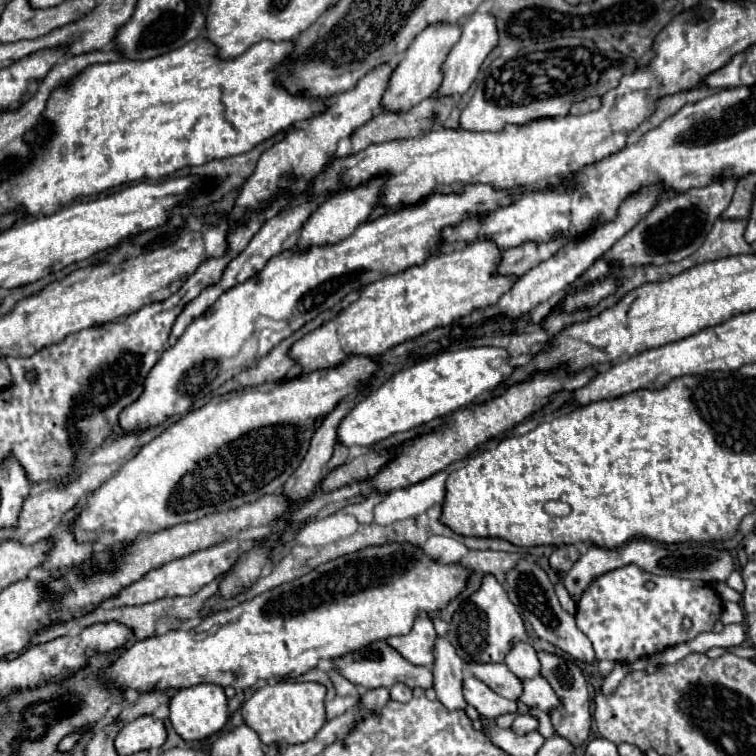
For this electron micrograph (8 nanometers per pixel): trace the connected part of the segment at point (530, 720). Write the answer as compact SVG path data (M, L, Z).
M517 715L517 719L513 721L513 731L517 733L517 735L525 735L525 733L531 733L531 731L535 731L539 727L539 721L537 721L537 717L531 717L531 715Z

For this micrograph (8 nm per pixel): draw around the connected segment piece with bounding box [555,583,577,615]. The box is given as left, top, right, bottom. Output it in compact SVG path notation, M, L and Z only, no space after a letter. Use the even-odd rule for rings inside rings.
M557 583L555 585L555 591L557 591L557 597L559 597L559 603L561 603L561 607L569 613L569 615L575 615L575 611L577 611L577 605L571 601L571 597L567 595L567 591L565 591L565 587L563 587L563 583Z

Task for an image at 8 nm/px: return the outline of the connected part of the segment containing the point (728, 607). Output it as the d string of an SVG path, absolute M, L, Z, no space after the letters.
M723 601L723 615L721 622L724 625L731 623L743 623L744 622L744 612L743 608L736 603Z

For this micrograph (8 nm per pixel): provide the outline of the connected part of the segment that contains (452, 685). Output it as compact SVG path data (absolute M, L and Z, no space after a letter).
M447 639L435 641L435 663L433 663L433 689L437 699L445 705L447 711L467 709L463 697L463 659L455 653L453 645Z

